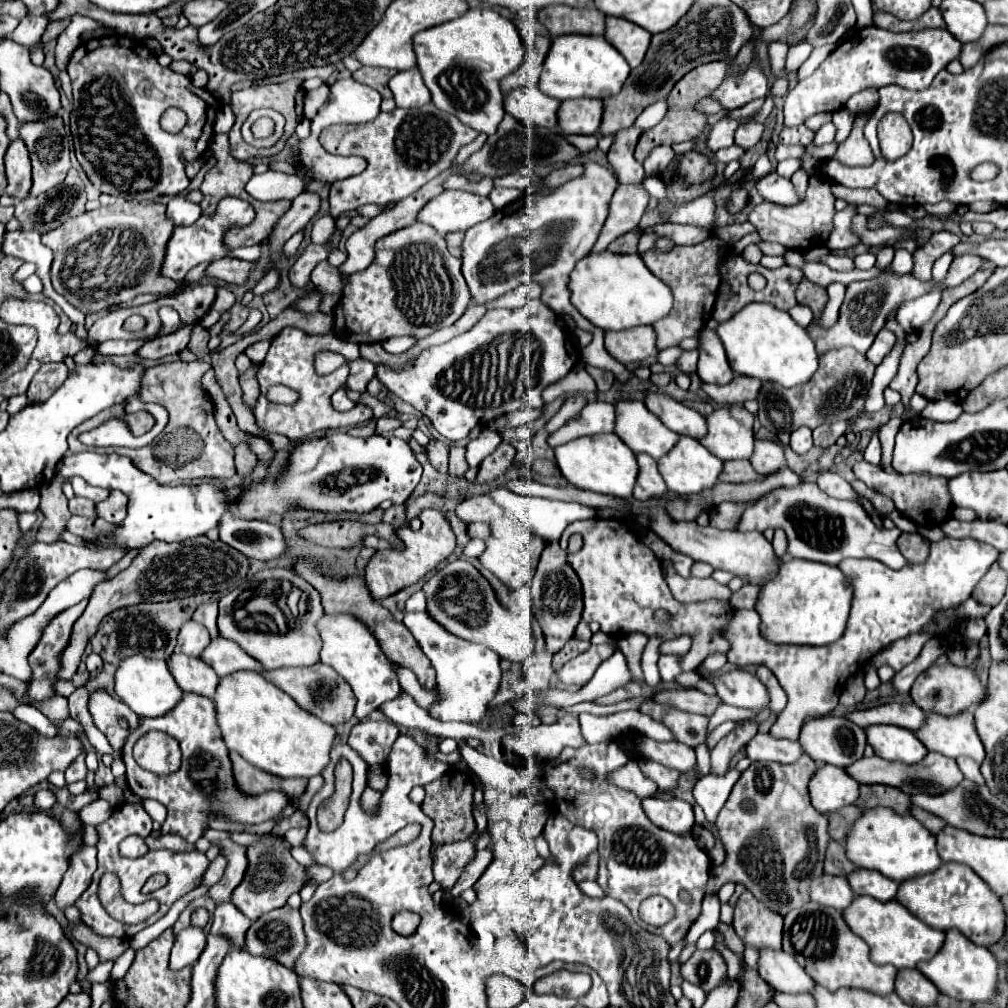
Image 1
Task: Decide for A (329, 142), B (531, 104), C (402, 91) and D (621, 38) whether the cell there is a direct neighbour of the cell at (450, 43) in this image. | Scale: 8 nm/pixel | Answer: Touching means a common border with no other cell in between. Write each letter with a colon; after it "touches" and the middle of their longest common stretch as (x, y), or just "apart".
A: touches (455, 115)
B: touches (503, 104)
C: touches (423, 82)
D: apart

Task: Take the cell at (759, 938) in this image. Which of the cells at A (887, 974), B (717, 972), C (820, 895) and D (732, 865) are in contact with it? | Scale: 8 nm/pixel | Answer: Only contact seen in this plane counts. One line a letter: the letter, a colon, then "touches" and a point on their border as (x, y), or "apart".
A: touches (782, 932)
B: apart
C: apart
D: touches (764, 903)

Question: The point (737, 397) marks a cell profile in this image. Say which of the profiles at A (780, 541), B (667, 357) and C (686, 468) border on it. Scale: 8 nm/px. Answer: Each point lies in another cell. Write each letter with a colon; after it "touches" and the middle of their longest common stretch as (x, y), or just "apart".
A: apart
B: apart
C: apart

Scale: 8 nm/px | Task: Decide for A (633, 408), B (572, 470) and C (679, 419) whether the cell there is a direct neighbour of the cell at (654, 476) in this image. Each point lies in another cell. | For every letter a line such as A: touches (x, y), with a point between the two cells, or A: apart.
A: touches (647, 454)
B: touches (637, 475)
C: apart

